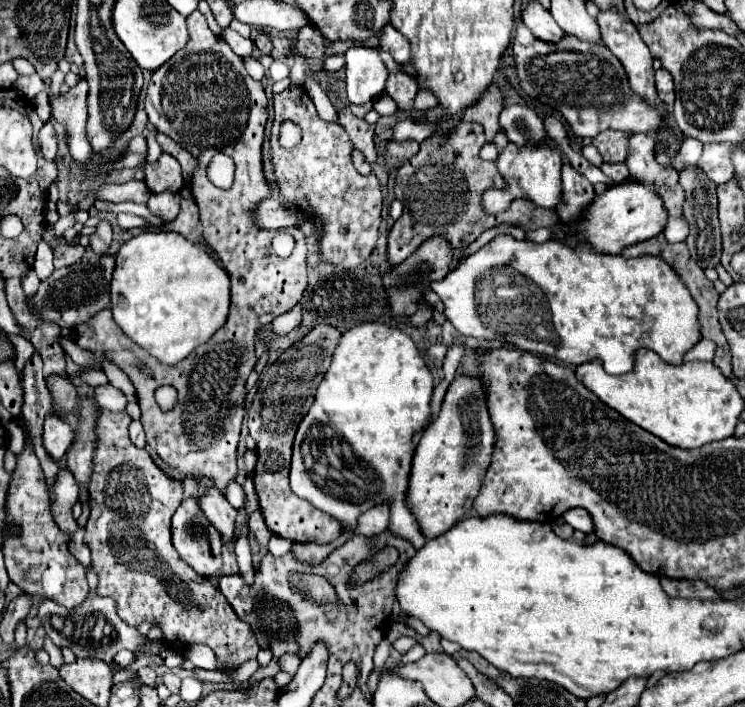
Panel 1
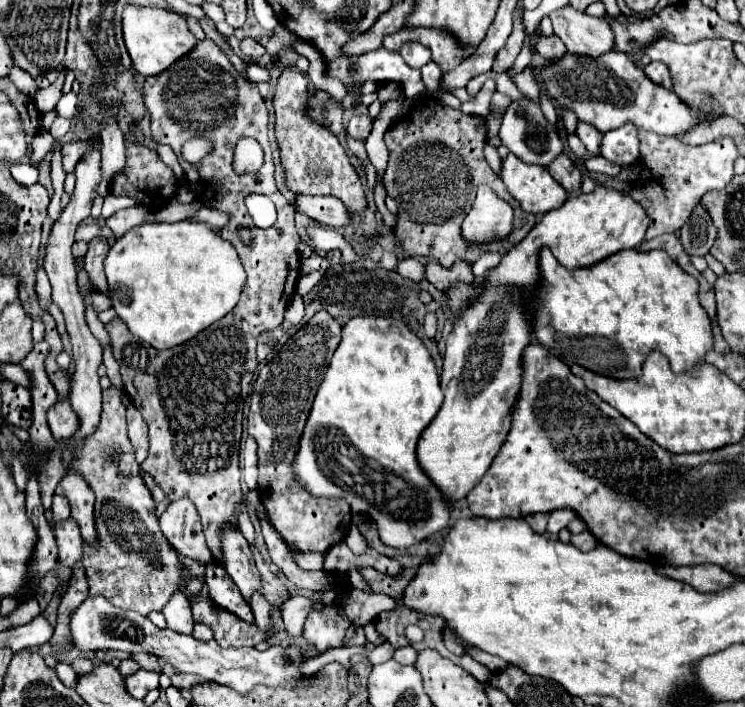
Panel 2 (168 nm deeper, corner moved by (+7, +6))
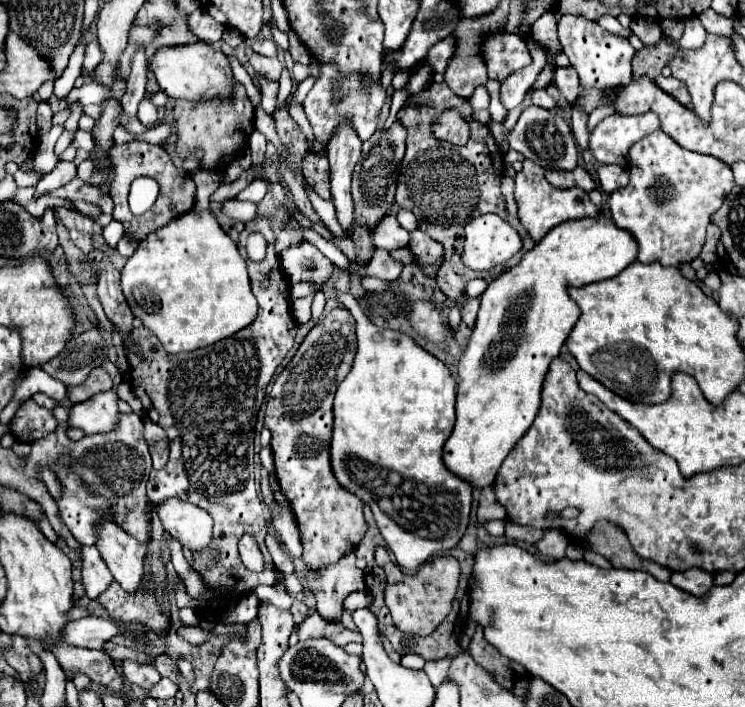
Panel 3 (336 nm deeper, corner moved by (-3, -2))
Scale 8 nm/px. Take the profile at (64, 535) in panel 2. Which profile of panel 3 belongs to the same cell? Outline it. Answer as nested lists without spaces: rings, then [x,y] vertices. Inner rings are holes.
[[[82,547],[82,585],[90,599],[96,599],[112,585],[114,577],[96,547]]]

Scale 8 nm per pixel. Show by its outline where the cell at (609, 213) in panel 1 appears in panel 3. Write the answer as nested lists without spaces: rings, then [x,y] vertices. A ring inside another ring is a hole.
[[[598,217],[598,221],[566,221],[562,225],[558,225],[558,229],[552,229],[532,251],[528,251],[522,261],[514,267],[510,267],[508,271],[504,271],[502,275],[498,275],[490,285],[488,289],[482,293],[480,297],[480,311],[478,311],[478,321],[476,321],[476,327],[472,329],[472,337],[470,337],[470,343],[460,359],[460,365],[458,365],[458,375],[460,375],[460,381],[458,381],[458,399],[456,399],[456,425],[454,425],[454,431],[452,435],[448,437],[446,445],[444,445],[444,463],[446,467],[456,473],[458,477],[470,481],[474,487],[486,487],[486,485],[492,485],[496,475],[498,475],[498,469],[502,465],[502,461],[506,459],[506,455],[510,453],[510,449],[518,443],[518,439],[528,431],[528,427],[532,425],[536,413],[538,413],[538,407],[540,407],[540,387],[542,387],[542,381],[544,381],[544,375],[548,371],[548,365],[554,357],[560,355],[560,349],[564,345],[564,341],[568,339],[570,331],[574,329],[574,325],[578,323],[580,319],[580,307],[576,305],[574,299],[570,299],[568,295],[568,287],[584,287],[588,283],[596,283],[596,281],[602,281],[602,279],[610,279],[610,277],[616,277],[622,269],[626,269],[630,263],[636,261],[634,257],[634,241],[630,241],[630,233],[624,233],[624,229],[618,229],[610,219],[606,221],[606,227],[604,227],[604,217]]]

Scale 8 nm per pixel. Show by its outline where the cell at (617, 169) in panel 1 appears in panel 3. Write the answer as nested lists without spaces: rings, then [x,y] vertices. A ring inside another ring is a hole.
[[[600,165],[598,179],[604,193],[614,193],[616,189],[628,185],[628,169],[620,165]]]

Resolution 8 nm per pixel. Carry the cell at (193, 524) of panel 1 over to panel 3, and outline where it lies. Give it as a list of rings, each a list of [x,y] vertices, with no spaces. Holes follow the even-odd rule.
[[[168,497],[156,505],[156,511],[164,529],[188,549],[196,551],[210,543],[212,517],[204,509],[176,497]]]

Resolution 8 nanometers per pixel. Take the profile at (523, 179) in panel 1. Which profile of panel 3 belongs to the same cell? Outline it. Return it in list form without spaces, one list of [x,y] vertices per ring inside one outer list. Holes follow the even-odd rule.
[[[524,161],[522,171],[516,173],[516,189],[514,189],[514,197],[518,203],[518,217],[524,225],[524,229],[528,231],[528,235],[538,243],[550,229],[554,229],[556,225],[564,223],[564,221],[574,221],[574,219],[584,219],[584,217],[598,217],[600,209],[590,201],[588,193],[572,187],[572,189],[556,189],[552,187],[546,177],[544,177],[544,169],[540,165],[536,165],[534,161]]]

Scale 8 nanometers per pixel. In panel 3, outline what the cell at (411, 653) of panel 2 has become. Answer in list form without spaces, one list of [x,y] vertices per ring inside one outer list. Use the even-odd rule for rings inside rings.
[[[446,657],[446,659],[440,659],[440,661],[428,661],[428,663],[426,663],[424,673],[428,673],[430,683],[432,683],[434,687],[438,687],[438,685],[446,679],[450,663],[452,663],[452,657]]]

